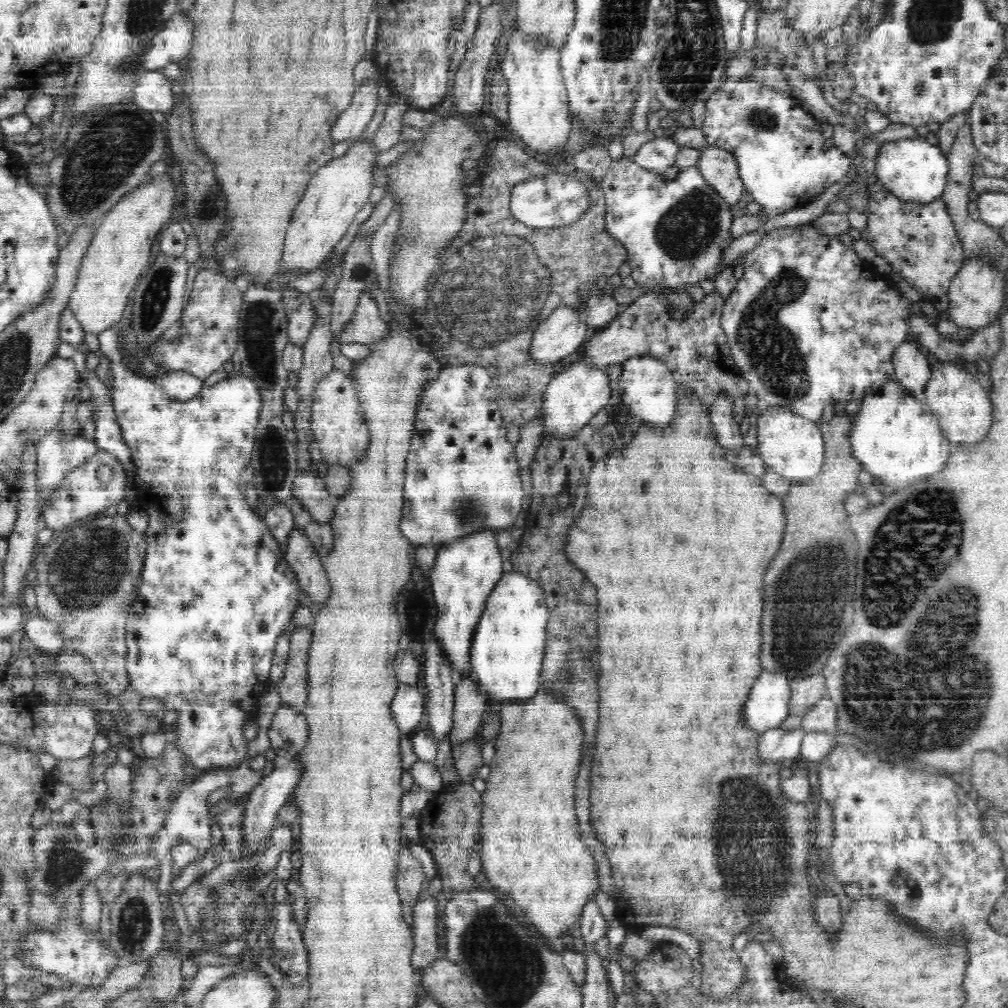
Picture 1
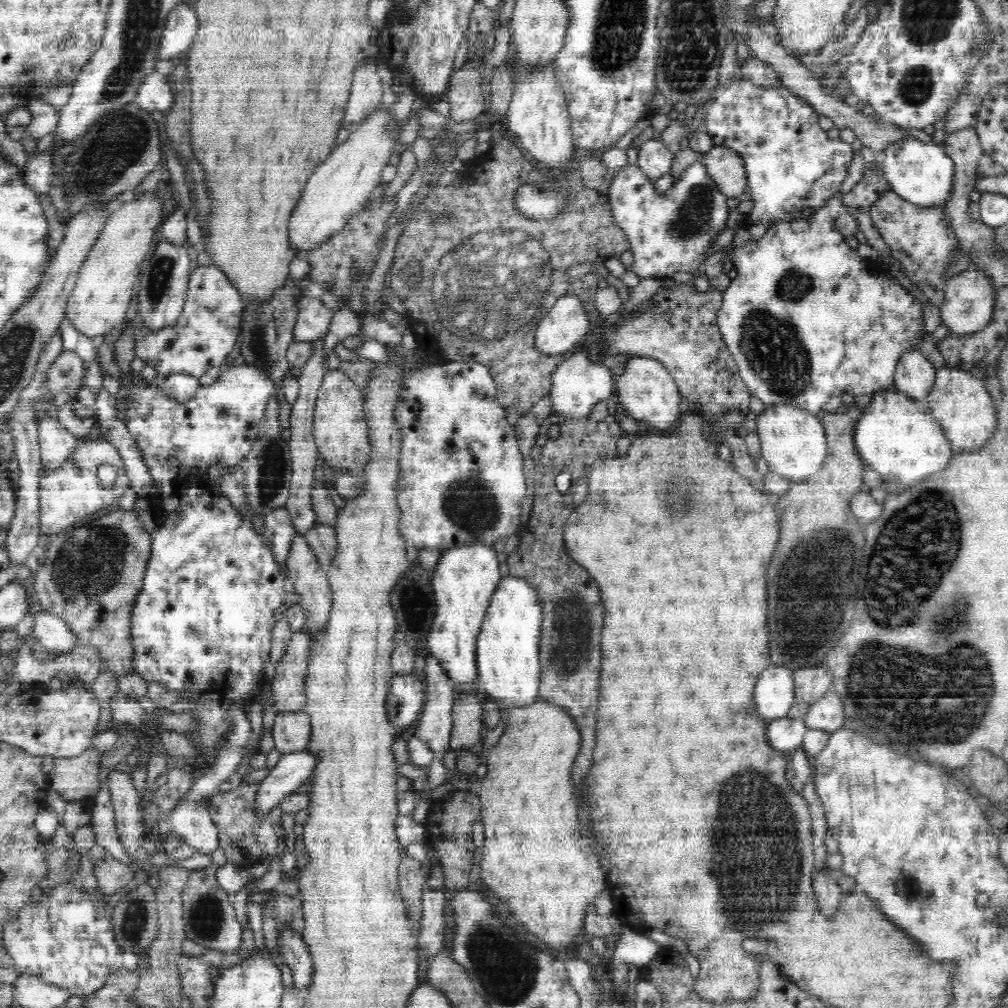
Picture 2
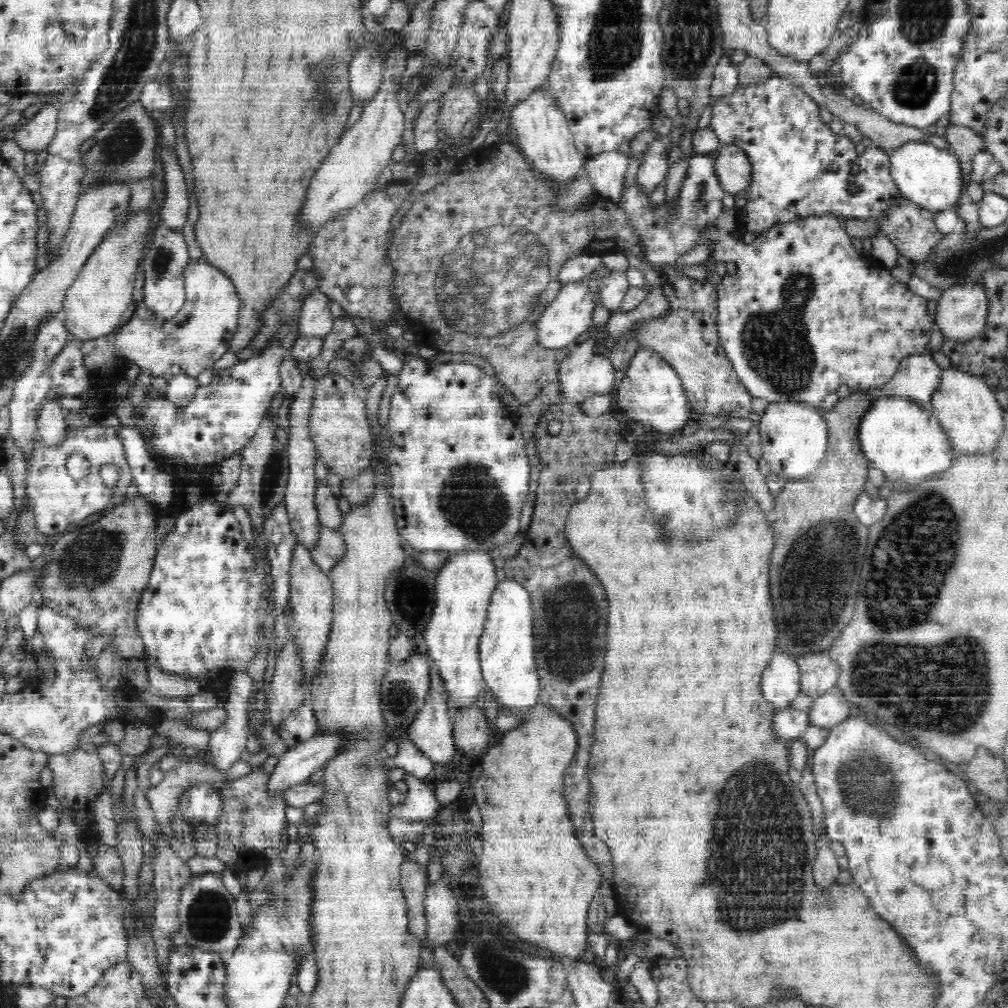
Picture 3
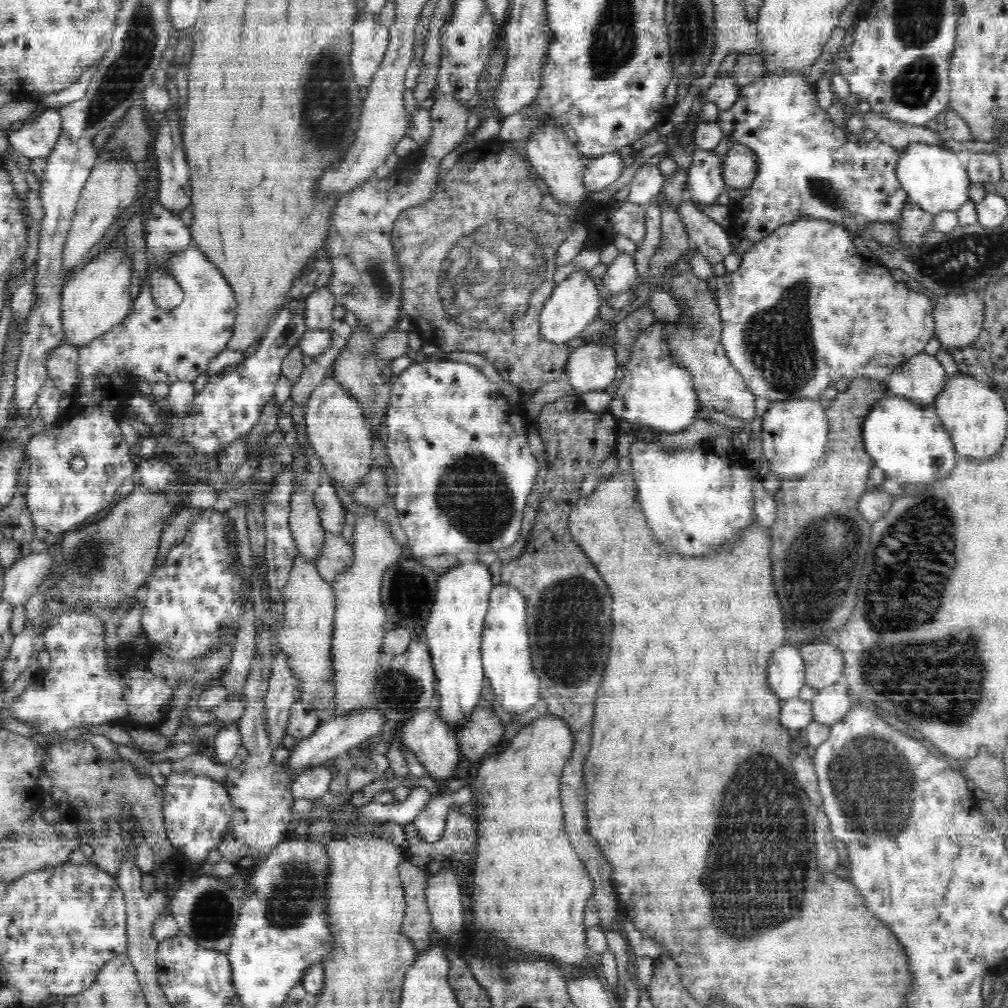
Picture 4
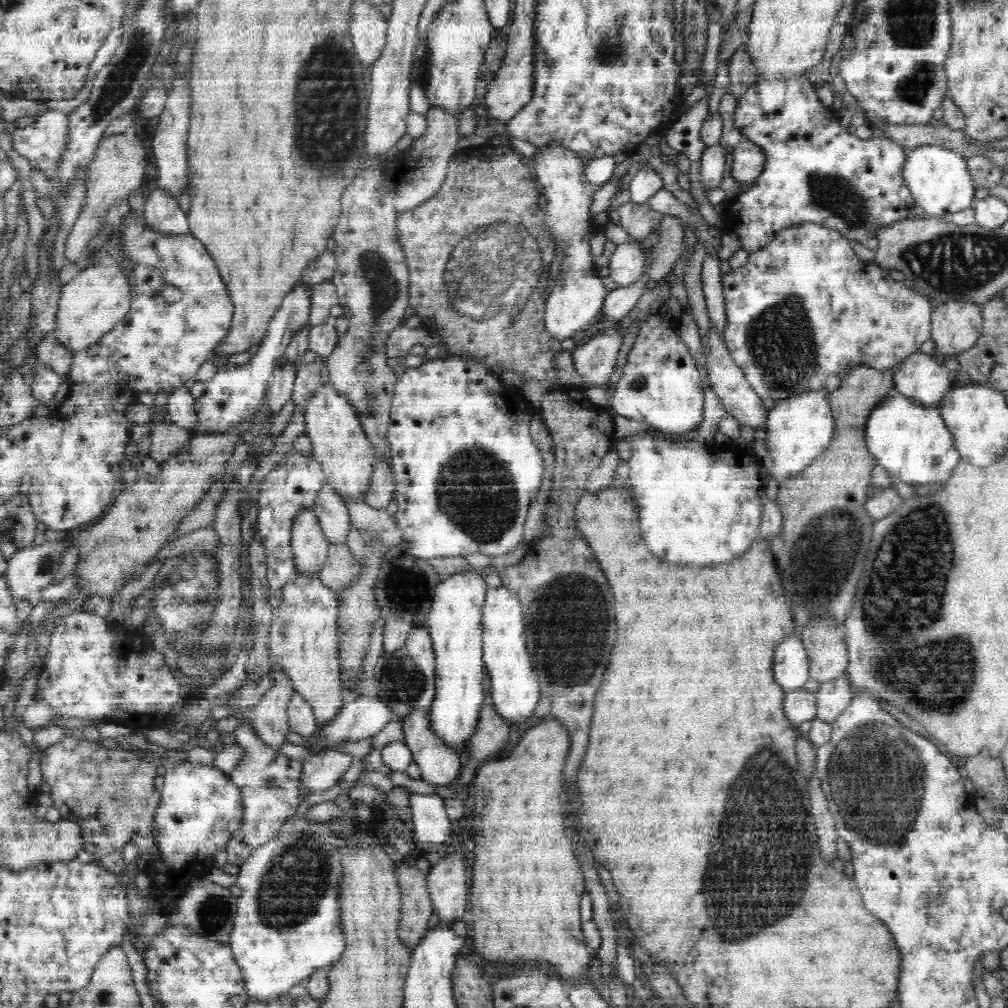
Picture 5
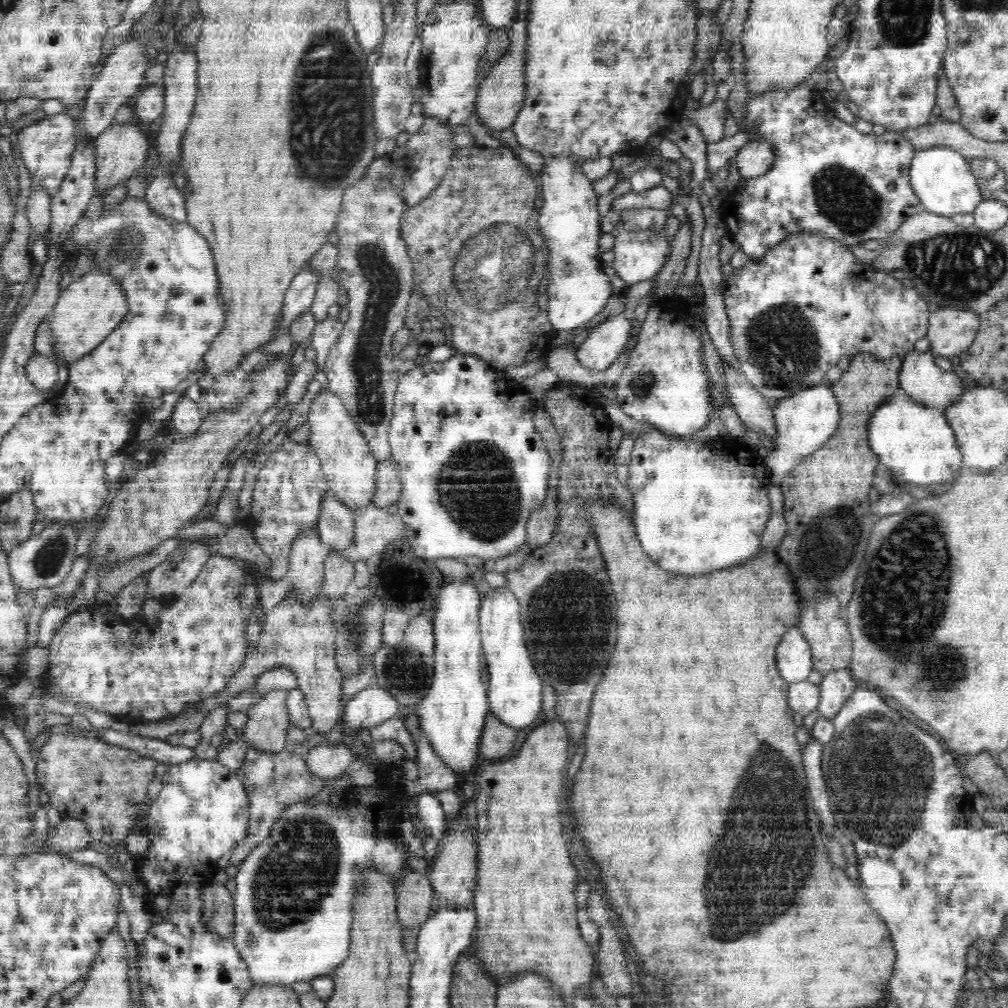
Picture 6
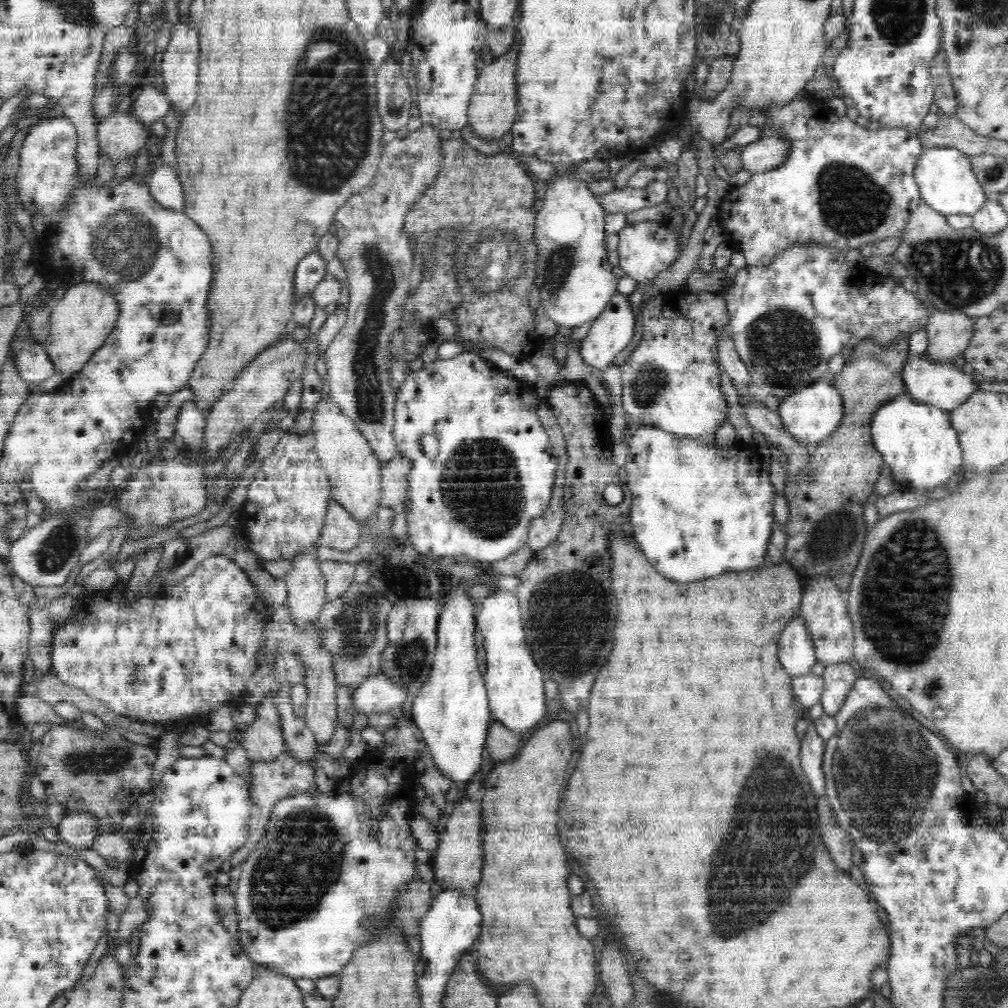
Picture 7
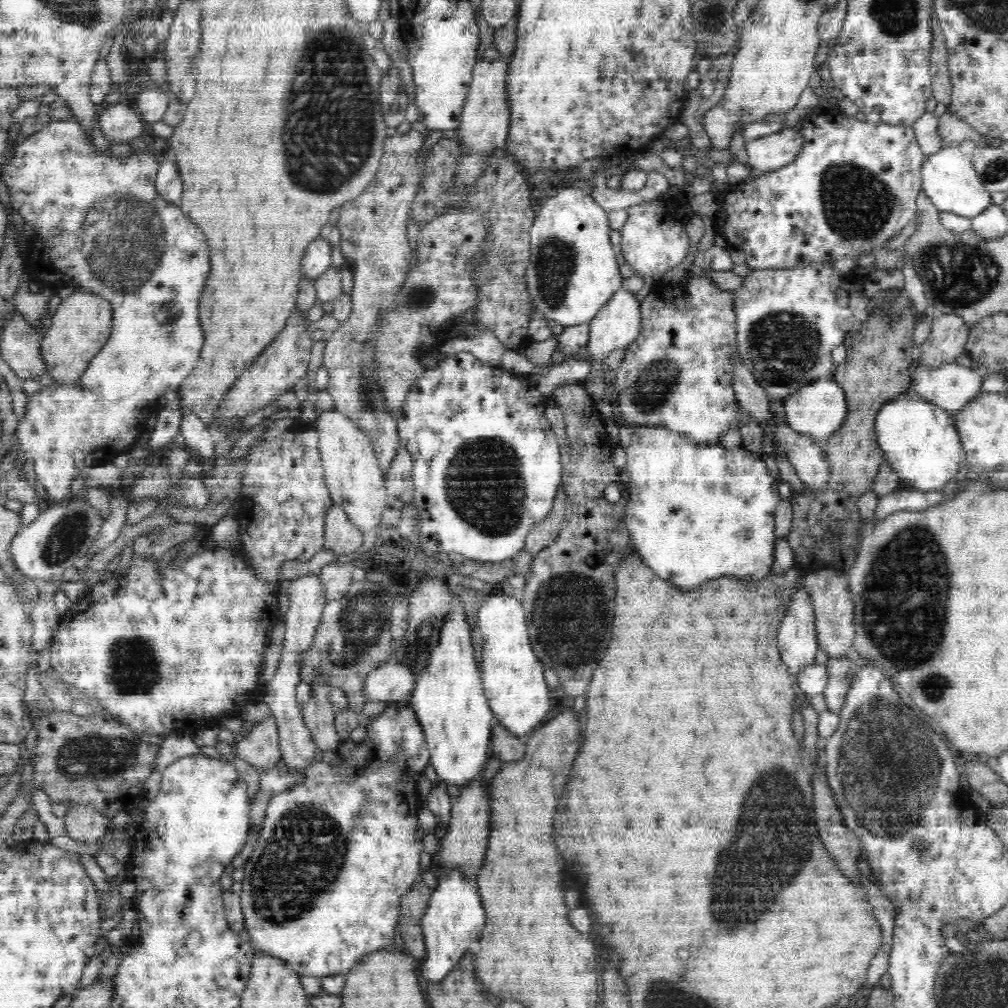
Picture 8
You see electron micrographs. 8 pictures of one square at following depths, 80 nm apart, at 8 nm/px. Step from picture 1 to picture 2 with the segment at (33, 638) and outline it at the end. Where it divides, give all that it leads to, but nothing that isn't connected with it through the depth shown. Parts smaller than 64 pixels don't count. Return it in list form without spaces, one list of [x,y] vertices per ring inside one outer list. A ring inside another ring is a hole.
[[[48,611],[35,614],[34,630],[30,637],[39,641],[49,654],[54,652],[54,655],[69,653],[79,642],[79,636],[72,632],[71,627],[58,615]]]

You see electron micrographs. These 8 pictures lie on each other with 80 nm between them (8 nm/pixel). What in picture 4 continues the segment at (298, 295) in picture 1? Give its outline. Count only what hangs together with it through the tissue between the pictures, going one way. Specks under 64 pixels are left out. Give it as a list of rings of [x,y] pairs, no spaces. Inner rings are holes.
[[[322,286],[311,292],[304,300],[305,327],[307,330],[329,330],[335,321],[332,308],[336,304],[335,296]]]

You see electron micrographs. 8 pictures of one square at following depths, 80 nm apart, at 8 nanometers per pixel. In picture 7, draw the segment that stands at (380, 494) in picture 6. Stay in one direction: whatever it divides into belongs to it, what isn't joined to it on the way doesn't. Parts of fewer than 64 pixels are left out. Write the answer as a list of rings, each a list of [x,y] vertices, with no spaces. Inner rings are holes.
[[[397,455],[391,461],[386,461],[380,467],[383,493],[380,507],[400,509],[408,494],[407,474],[412,468],[411,460],[403,455]]]

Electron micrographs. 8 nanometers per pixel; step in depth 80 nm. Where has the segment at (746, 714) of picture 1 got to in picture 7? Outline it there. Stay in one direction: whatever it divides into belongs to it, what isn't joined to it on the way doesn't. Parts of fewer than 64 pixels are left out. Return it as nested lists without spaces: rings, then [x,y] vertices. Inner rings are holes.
[[[799,614],[786,625],[779,638],[777,655],[780,664],[791,678],[806,676],[816,662],[812,633],[808,633]]]

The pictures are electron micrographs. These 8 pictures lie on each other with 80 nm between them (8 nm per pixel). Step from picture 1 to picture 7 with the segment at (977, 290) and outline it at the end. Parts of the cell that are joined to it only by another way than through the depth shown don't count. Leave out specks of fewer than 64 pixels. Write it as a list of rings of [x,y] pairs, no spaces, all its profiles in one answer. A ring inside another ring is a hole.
[[[935,311],[925,326],[928,348],[924,355],[930,362],[944,365],[968,348],[974,334],[975,319],[961,311]]]

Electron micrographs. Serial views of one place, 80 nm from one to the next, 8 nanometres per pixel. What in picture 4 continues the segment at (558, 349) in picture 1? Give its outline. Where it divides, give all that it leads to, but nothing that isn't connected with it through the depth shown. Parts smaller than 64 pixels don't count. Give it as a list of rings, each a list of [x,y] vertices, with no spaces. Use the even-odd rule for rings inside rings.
[[[586,272],[572,274],[570,278],[556,284],[540,313],[539,333],[548,342],[554,342],[560,346],[564,346],[569,340],[582,335],[598,316],[598,306],[602,304],[600,293]]]

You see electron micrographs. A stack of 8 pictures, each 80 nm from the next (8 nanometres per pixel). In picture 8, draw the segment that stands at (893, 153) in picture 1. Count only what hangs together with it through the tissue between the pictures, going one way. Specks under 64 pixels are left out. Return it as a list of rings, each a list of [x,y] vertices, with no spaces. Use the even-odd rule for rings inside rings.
[[[956,146],[942,148],[937,153],[926,156],[921,168],[921,177],[921,190],[940,212],[953,212],[972,218],[983,213],[992,204],[990,192],[983,186],[971,159],[962,154]]]

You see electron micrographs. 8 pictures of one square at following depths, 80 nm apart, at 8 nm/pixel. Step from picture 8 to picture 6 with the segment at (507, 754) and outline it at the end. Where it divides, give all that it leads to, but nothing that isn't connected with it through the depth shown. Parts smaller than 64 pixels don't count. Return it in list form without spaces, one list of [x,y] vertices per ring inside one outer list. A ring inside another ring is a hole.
[[[492,711],[487,712],[486,726],[483,728],[479,742],[479,753],[484,758],[499,760],[502,756],[509,758],[518,734],[517,729],[505,725],[498,717],[494,717]]]

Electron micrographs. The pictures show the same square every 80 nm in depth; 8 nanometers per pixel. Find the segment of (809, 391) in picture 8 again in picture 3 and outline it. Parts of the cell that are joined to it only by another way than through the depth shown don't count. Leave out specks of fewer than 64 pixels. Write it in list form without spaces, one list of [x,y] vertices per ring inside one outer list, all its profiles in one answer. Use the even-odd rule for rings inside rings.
[[[804,401],[769,404],[759,424],[759,451],[772,473],[798,482],[818,468],[826,455],[829,440],[823,411],[822,408],[810,407]]]

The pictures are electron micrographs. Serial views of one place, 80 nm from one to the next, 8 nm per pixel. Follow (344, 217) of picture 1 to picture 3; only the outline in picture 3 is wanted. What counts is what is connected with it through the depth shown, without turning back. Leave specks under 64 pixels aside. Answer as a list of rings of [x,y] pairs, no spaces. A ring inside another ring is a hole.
[[[398,46],[387,56],[386,72],[382,73],[384,82],[380,80],[380,88],[363,107],[361,117],[342,134],[338,145],[332,148],[328,162],[320,166],[316,178],[312,178],[308,188],[308,202],[304,202],[304,214],[300,214],[300,222],[304,226],[319,226],[321,229],[334,220],[340,210],[354,207],[378,182],[378,176],[386,165],[391,163],[390,157],[394,148],[402,145],[404,134],[404,113],[396,100],[398,82],[402,72],[406,70],[406,48]]]

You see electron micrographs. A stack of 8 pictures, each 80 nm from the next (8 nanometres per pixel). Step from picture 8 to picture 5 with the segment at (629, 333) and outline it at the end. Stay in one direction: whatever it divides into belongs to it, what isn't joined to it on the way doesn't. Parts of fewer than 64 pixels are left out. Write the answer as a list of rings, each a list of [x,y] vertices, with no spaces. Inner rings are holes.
[[[617,322],[614,329],[598,331],[588,344],[572,351],[574,369],[586,381],[586,388],[600,387],[609,382],[622,346],[622,330]]]

